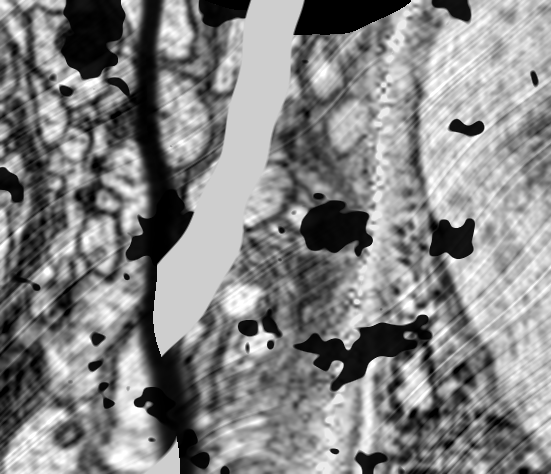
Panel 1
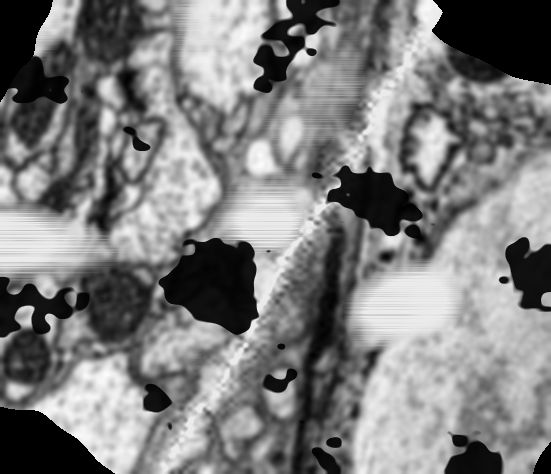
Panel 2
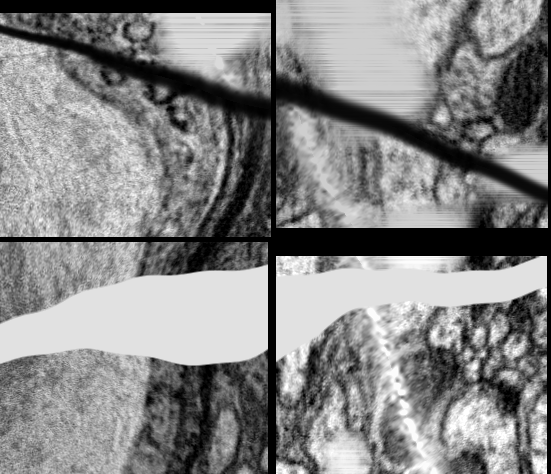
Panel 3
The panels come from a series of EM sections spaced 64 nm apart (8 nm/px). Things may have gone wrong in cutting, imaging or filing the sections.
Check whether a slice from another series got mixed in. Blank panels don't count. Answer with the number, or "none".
none

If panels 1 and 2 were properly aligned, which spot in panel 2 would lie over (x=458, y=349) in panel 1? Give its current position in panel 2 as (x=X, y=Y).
(x=458, y=193)

